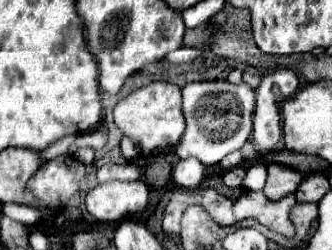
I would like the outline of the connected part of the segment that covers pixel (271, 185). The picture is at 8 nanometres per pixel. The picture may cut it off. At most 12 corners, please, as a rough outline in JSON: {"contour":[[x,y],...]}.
{"contour":[[268,164],[262,192],[280,200],[296,192],[302,174],[298,170]]}

